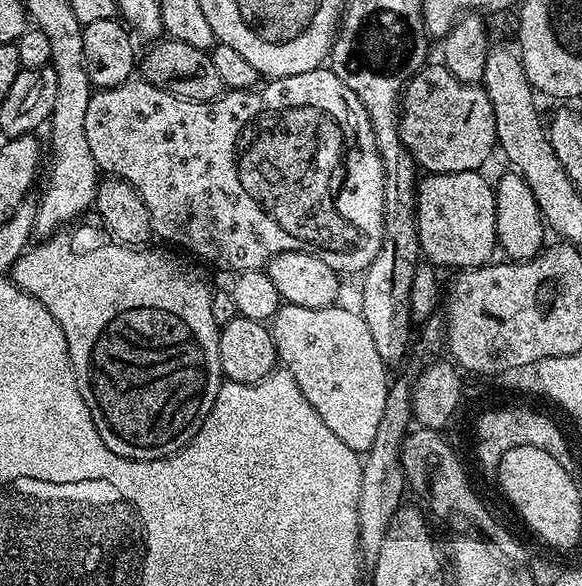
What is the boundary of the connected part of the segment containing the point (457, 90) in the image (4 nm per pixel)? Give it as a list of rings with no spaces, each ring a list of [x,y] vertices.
[[[428,62],[403,89],[399,137],[424,173],[482,169],[497,144],[489,94],[478,83],[456,78],[442,62]]]

